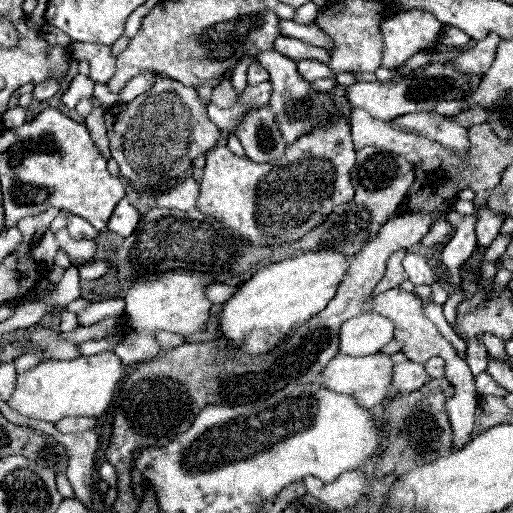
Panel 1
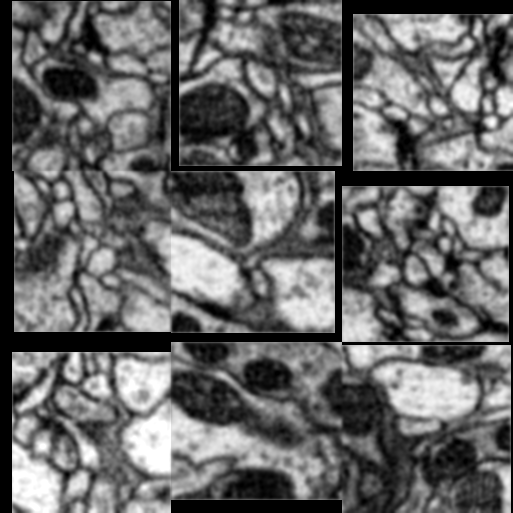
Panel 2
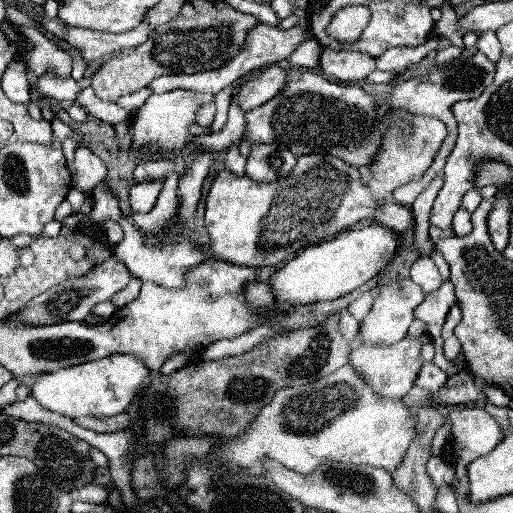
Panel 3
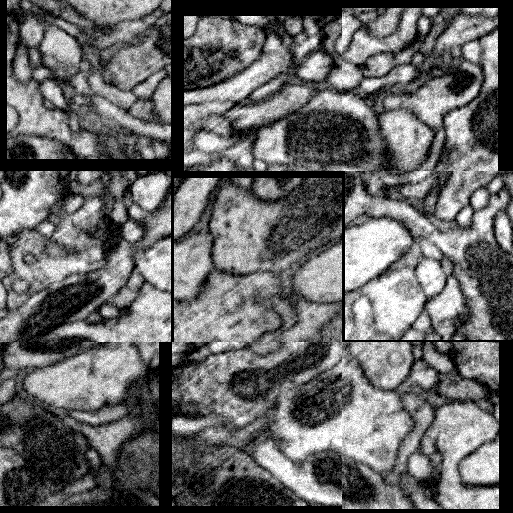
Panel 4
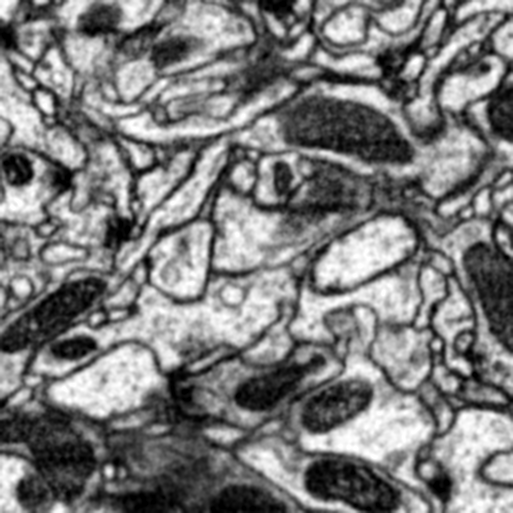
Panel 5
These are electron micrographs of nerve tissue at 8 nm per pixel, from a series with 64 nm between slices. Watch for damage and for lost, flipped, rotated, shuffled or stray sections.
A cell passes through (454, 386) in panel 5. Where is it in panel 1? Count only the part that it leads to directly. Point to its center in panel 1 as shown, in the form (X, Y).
(411, 376)

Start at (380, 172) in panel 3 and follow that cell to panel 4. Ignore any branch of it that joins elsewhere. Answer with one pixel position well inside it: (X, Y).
(409, 139)

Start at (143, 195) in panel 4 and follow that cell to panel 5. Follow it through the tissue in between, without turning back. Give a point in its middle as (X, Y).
(153, 185)

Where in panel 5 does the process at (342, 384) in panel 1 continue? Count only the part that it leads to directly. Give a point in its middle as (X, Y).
(404, 352)

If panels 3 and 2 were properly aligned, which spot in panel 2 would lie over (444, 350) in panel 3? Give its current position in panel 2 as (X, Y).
(79, 359)

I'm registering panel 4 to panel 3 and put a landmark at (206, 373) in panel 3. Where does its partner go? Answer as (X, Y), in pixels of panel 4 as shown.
(206, 366)

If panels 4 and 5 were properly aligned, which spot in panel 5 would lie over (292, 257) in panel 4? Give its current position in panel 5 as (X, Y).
(289, 251)

